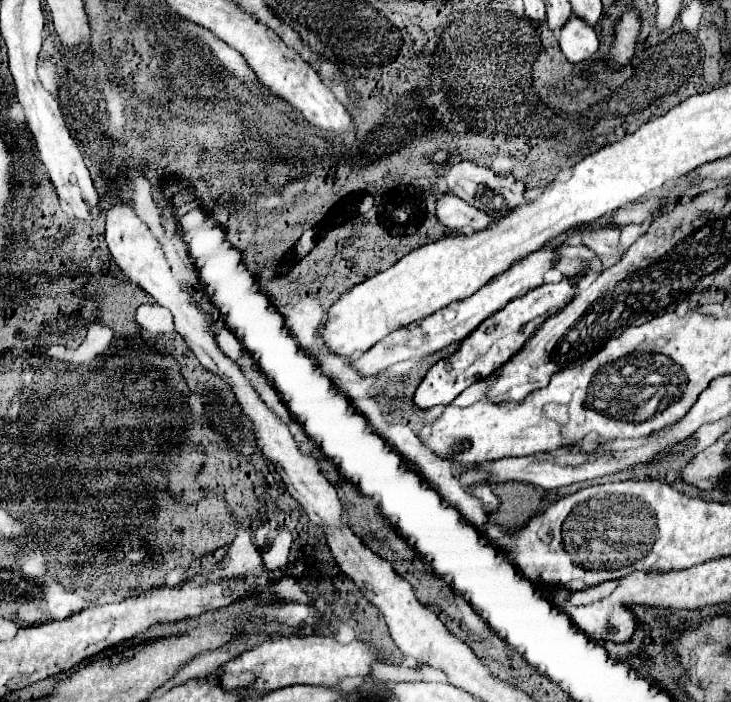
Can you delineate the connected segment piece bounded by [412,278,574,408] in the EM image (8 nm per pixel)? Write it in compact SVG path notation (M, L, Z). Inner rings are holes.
M564 278L558 284L542 284L540 288L508 302L500 312L496 312L488 320L484 320L484 324L480 324L480 328L476 328L476 332L472 332L472 336L464 338L454 354L436 362L428 370L428 374L424 376L424 380L420 382L420 386L414 392L414 398L412 398L414 406L430 408L436 404L442 404L442 406L450 404L468 386L488 378L506 360L510 360L524 346L524 342L534 334L536 326L542 324L560 306L568 304L572 298L574 298L574 288Z

